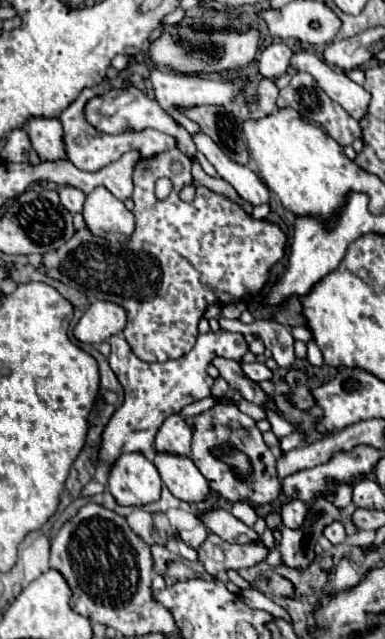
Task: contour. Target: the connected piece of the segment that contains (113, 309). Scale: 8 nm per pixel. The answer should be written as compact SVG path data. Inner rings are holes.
M96 301L82 315L74 327L74 337L82 343L102 343L112 335L122 333L126 325L126 311L116 303Z

